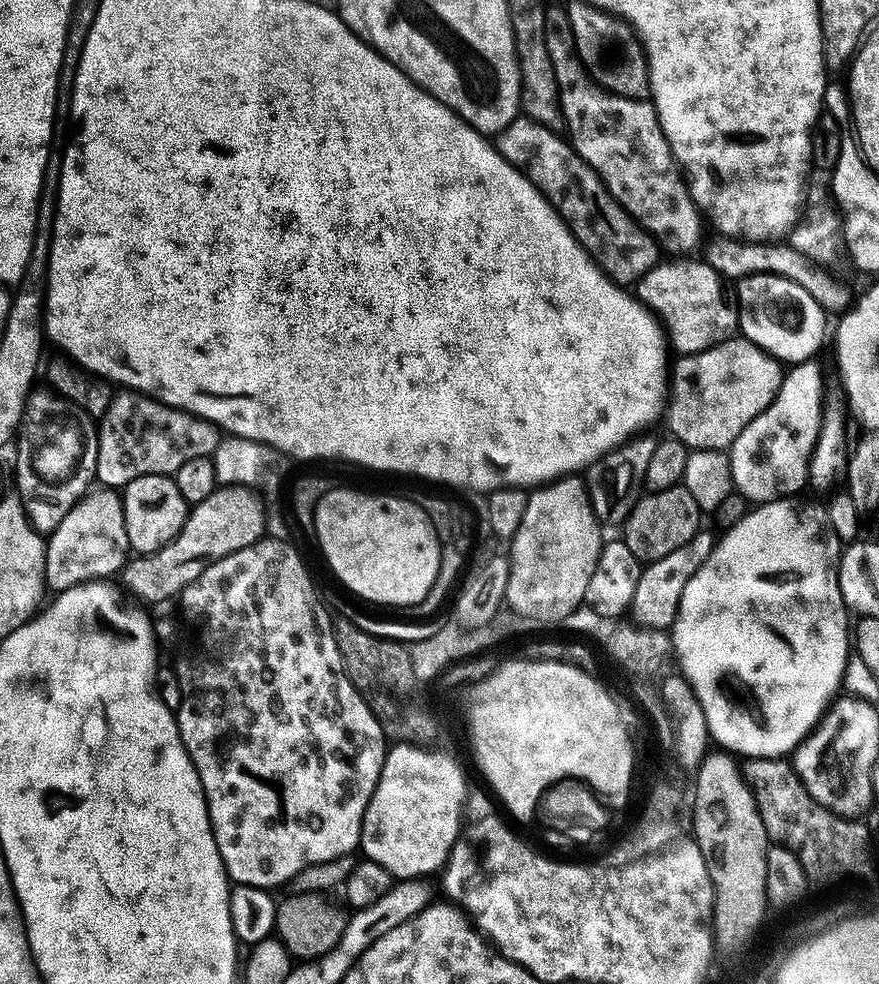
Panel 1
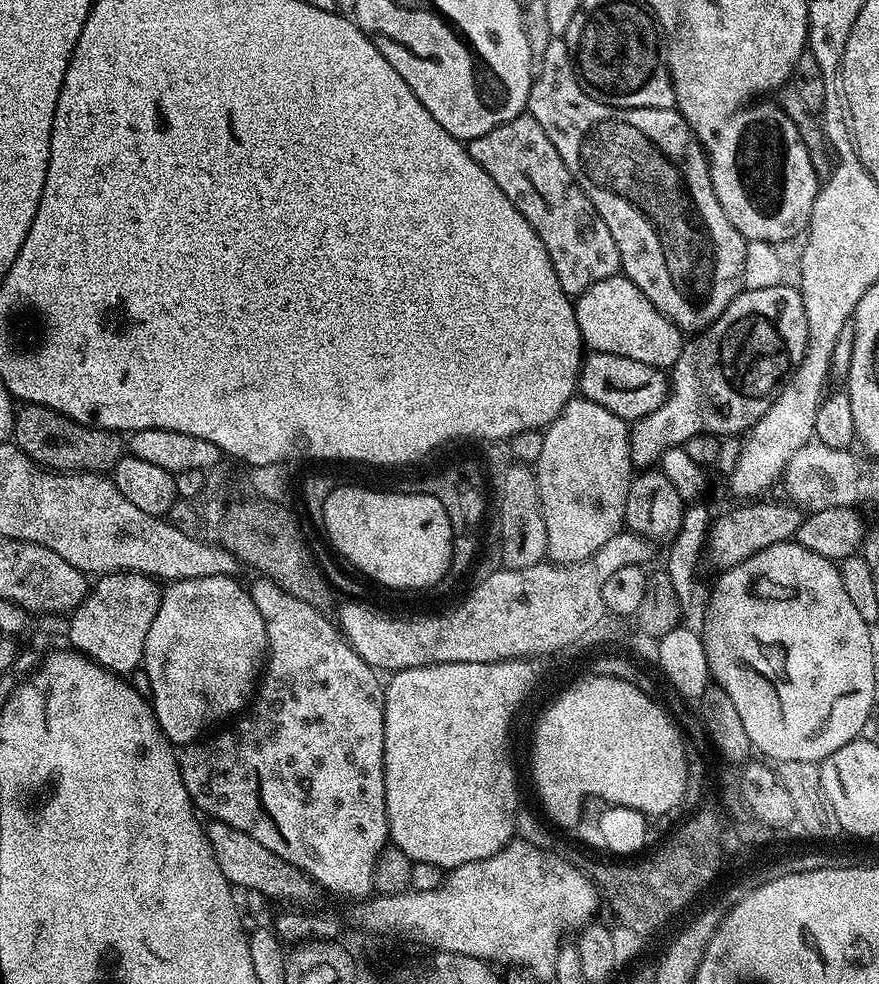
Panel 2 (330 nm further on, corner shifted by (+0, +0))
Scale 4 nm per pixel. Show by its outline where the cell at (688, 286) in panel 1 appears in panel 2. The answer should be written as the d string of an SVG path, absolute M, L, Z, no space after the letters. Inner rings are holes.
M623 274L611 276L590 286L585 292L580 293L574 307L581 341L591 351L622 354L626 358L634 358L634 362L646 362L646 366L654 366L661 370L673 368L682 354L686 343L685 333L681 332L674 321L660 313L654 302L650 302L650 298L646 298L646 294L642 294L642 290L638 290L638 286L634 286L634 282L630 282Z

